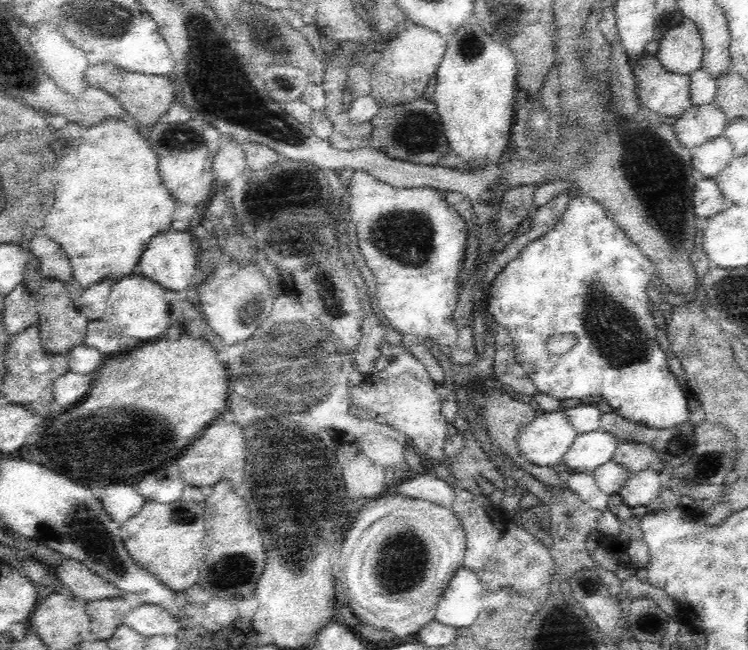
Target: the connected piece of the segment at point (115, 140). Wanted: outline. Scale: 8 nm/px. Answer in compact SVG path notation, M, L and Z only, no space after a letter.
M118 118L102 120L96 126L80 126L79 124L68 122L62 129L52 130L54 140L52 140L50 146L52 147L52 151L56 152L56 156L58 156L53 173L56 196L54 196L54 206L52 206L50 214L46 216L42 230L43 234L46 234L54 242L57 242L59 248L67 255L72 269L72 279L78 282L84 289L104 279L108 279L112 284L116 284L122 277L128 276L132 272L136 273L138 260L141 258L140 254L148 248L148 240L152 236L156 236L160 230L165 231L171 228L173 213L175 212L177 203L166 189L166 186L164 186L164 183L162 183L160 174L158 174L158 158L156 158L156 154L150 150L148 142L138 132L138 130L128 127L124 121Z

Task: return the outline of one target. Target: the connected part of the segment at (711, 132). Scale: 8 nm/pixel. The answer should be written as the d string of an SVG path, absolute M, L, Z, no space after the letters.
M712 103L692 105L676 118L673 125L682 146L694 150L697 146L720 136L727 127L726 115Z

